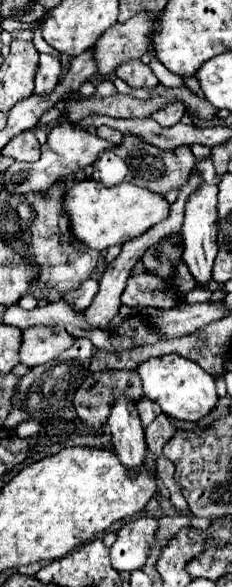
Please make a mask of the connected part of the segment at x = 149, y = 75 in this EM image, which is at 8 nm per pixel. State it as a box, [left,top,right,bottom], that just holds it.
[116,60,158,88]

